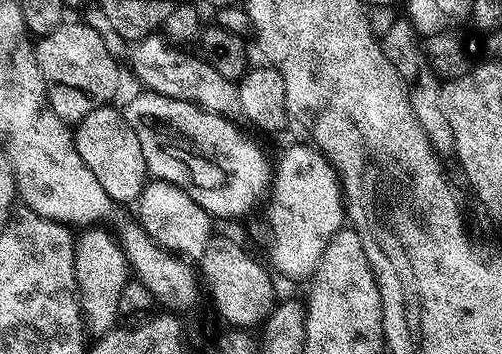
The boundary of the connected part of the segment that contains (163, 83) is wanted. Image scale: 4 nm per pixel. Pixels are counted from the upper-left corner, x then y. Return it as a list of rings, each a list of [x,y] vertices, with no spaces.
[[[151,35],[131,48],[134,50],[130,53],[130,65],[134,68],[139,83],[142,84],[139,86],[143,90],[159,93],[165,97],[191,101],[201,109],[218,113],[222,117],[237,118],[240,113],[237,84],[224,79],[224,75],[220,75],[220,71],[216,71],[216,67],[209,65],[201,56],[193,57],[192,54],[182,50],[185,48],[173,49],[169,44],[174,46],[165,36]]]

